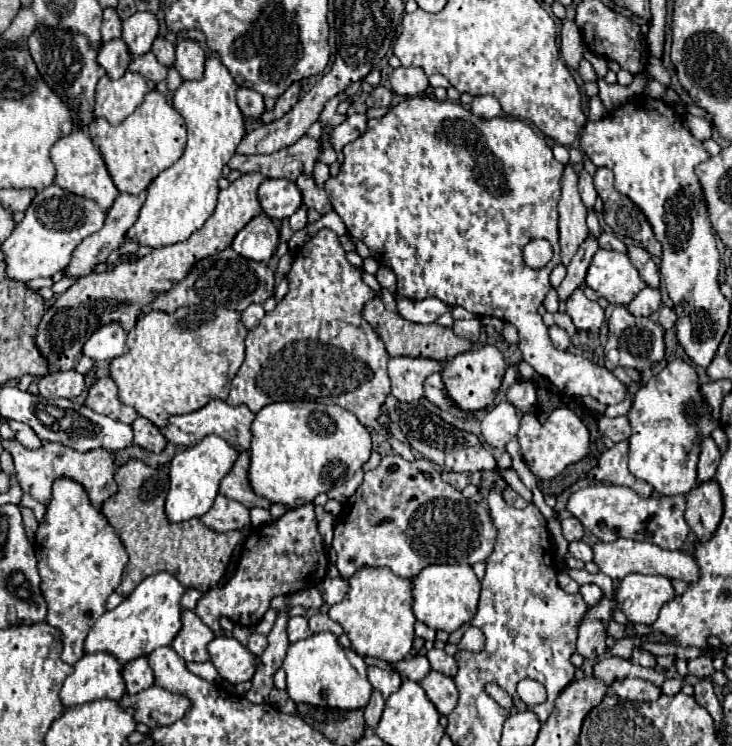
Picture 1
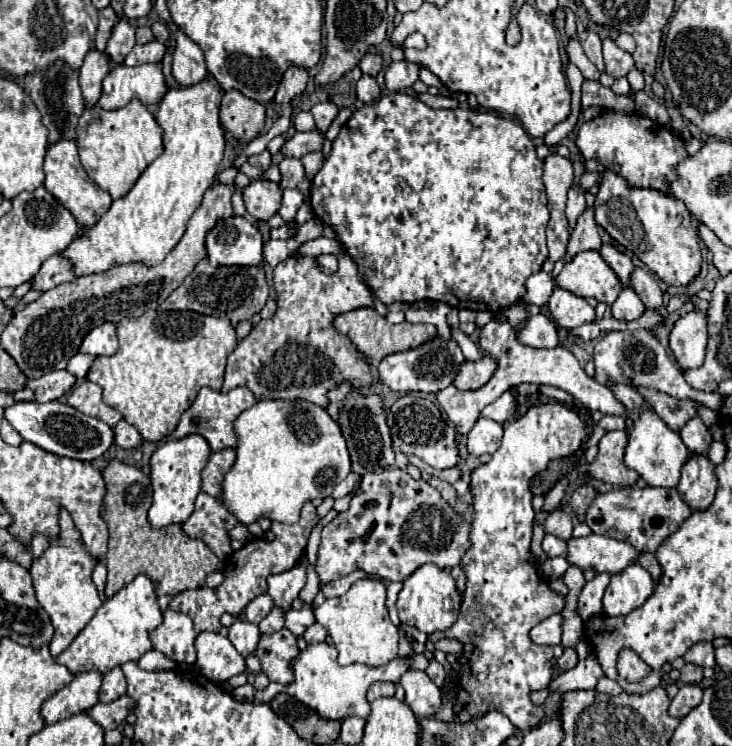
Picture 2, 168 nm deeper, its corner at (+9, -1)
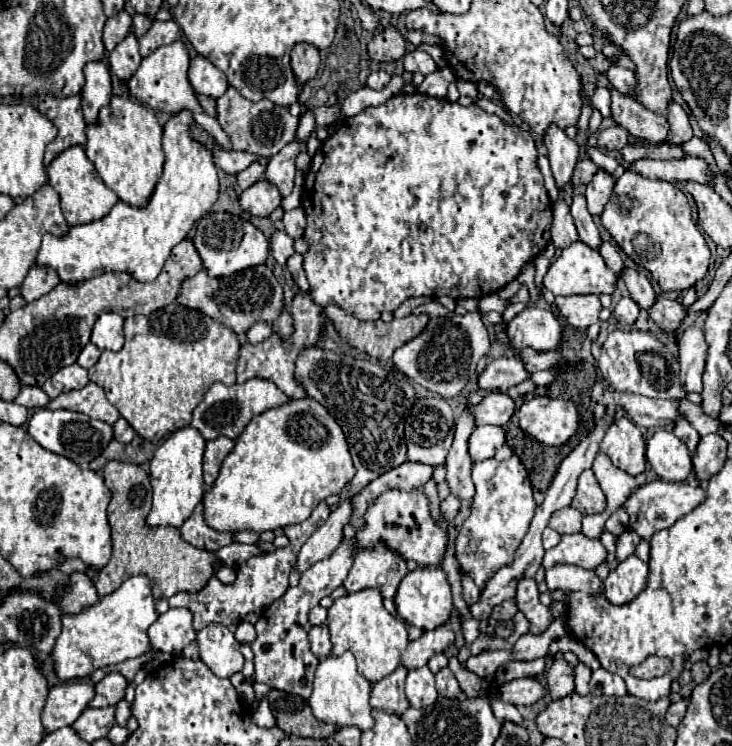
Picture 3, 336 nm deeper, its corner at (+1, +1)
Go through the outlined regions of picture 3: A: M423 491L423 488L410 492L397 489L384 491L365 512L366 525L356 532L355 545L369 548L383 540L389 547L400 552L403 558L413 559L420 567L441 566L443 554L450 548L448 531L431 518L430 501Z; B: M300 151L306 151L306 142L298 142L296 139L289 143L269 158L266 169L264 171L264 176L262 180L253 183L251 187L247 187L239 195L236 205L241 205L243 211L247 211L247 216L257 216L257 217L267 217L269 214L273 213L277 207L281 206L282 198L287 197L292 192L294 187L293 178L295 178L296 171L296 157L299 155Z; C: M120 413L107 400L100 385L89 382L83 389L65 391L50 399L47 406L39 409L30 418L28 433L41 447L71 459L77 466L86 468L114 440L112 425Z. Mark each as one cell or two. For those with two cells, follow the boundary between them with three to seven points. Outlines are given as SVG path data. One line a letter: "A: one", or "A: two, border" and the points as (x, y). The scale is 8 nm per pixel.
A: one
B: two, border (263, 178), (272, 183), (282, 197)
C: two, border (44, 408), (75, 410), (108, 422), (111, 425)

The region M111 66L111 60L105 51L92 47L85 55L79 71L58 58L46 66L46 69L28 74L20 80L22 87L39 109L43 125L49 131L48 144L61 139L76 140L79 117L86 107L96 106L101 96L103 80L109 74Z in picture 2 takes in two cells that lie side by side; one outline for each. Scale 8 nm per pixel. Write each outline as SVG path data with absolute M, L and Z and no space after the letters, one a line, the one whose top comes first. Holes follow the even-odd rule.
M94 47L85 55L81 68L79 68L79 84L86 107L94 107L101 96L102 84L112 66L110 58Z
M58 58L46 66L46 69L28 74L20 81L41 113L42 123L49 131L48 144L56 143L61 139L76 140L79 117L86 108L79 84L79 71Z

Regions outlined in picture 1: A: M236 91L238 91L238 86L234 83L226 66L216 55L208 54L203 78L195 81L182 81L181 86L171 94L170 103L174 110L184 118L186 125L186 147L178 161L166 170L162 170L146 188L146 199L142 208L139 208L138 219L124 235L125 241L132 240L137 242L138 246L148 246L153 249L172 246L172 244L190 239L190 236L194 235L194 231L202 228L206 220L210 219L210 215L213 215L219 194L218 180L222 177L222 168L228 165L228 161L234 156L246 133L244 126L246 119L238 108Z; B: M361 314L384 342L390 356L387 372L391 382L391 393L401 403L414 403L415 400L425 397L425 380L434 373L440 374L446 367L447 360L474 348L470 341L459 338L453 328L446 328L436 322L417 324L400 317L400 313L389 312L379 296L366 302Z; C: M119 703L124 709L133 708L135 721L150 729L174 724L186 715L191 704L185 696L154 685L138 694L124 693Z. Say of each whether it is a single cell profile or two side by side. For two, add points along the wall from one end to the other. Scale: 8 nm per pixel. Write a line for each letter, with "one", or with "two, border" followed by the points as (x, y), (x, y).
A: one
B: two, border (390, 357), (407, 355), (411, 357), (438, 358), (445, 361)
C: one

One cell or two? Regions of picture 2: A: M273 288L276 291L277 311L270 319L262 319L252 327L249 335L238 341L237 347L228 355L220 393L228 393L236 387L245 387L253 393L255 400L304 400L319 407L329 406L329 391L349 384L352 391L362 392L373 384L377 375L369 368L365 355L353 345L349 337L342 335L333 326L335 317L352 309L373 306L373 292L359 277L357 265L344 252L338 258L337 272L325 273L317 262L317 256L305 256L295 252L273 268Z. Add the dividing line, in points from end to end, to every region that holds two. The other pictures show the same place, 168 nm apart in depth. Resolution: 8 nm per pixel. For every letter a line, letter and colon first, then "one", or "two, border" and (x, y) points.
A: one

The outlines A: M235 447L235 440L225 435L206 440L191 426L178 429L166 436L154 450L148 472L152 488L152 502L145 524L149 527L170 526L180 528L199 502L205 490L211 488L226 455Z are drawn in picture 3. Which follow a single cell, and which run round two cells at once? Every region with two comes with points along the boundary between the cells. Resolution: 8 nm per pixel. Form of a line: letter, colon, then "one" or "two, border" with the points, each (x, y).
A: two, border (206, 440), (201, 462), (203, 485), (206, 489)

